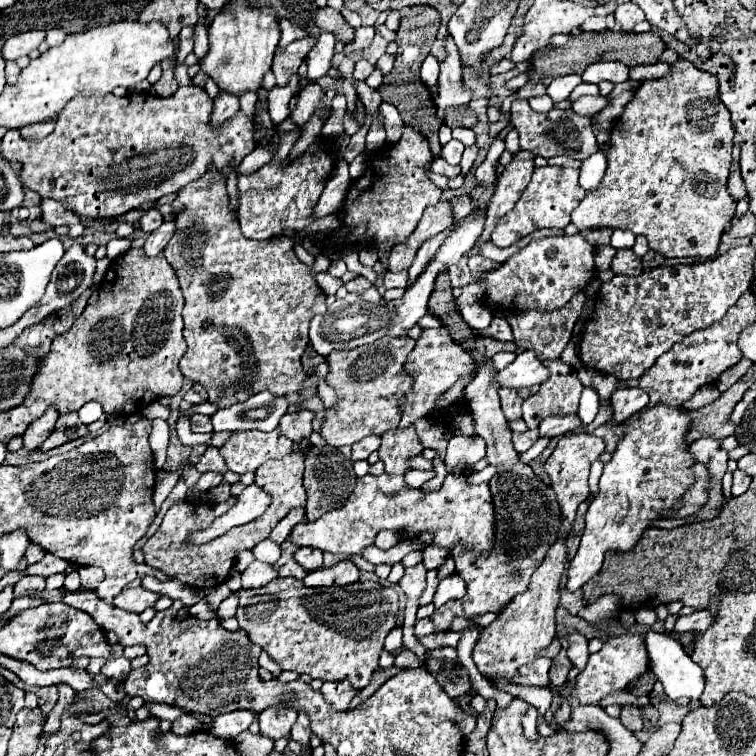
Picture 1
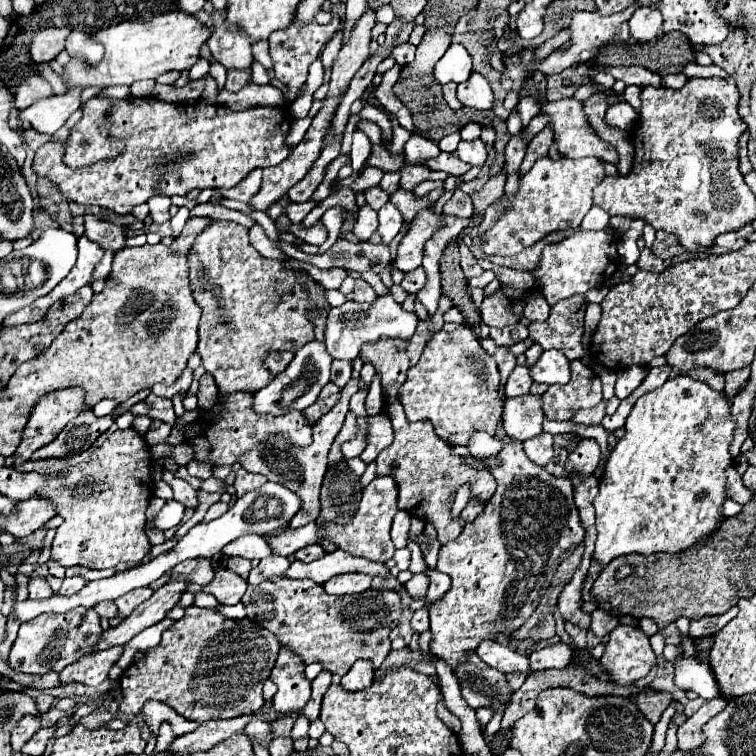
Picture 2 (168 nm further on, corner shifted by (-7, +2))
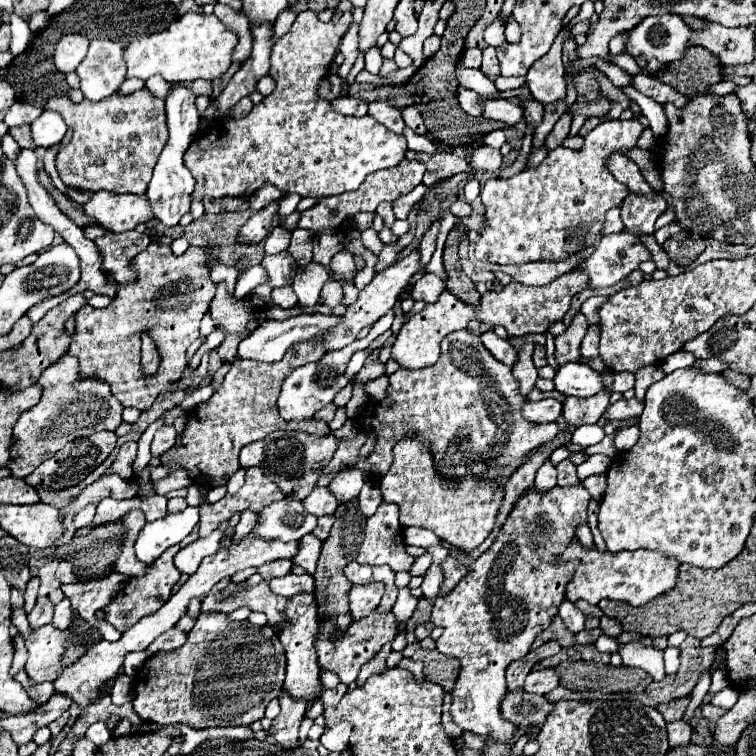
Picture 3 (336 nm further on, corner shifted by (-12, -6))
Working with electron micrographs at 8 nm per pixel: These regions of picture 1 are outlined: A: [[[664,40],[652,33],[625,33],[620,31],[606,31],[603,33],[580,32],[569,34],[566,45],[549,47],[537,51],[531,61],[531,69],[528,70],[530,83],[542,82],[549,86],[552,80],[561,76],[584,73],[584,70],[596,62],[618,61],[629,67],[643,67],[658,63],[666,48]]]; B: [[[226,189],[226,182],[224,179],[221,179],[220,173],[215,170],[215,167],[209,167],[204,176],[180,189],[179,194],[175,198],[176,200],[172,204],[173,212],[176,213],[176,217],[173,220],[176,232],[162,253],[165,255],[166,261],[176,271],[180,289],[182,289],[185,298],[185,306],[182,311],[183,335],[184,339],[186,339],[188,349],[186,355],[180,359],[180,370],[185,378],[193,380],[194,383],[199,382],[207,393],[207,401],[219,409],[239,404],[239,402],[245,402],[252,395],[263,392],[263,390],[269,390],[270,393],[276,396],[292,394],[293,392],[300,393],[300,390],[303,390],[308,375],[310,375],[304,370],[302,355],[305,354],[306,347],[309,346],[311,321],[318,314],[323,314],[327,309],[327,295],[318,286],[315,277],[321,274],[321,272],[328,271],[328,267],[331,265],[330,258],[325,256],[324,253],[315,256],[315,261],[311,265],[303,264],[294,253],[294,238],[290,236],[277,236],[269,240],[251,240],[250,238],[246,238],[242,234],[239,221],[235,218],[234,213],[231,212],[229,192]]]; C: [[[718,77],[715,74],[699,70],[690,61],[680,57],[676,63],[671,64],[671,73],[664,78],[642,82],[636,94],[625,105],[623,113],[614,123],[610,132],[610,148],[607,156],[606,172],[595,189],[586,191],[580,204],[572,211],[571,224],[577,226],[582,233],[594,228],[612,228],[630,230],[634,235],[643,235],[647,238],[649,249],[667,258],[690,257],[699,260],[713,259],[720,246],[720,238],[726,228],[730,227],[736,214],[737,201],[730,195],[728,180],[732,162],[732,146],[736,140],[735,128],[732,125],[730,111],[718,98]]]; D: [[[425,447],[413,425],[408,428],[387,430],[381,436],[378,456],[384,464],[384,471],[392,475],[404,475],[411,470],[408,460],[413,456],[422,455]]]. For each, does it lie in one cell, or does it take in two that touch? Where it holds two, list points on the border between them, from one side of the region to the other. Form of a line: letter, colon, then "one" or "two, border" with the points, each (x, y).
A: one
B: one
C: one
D: one

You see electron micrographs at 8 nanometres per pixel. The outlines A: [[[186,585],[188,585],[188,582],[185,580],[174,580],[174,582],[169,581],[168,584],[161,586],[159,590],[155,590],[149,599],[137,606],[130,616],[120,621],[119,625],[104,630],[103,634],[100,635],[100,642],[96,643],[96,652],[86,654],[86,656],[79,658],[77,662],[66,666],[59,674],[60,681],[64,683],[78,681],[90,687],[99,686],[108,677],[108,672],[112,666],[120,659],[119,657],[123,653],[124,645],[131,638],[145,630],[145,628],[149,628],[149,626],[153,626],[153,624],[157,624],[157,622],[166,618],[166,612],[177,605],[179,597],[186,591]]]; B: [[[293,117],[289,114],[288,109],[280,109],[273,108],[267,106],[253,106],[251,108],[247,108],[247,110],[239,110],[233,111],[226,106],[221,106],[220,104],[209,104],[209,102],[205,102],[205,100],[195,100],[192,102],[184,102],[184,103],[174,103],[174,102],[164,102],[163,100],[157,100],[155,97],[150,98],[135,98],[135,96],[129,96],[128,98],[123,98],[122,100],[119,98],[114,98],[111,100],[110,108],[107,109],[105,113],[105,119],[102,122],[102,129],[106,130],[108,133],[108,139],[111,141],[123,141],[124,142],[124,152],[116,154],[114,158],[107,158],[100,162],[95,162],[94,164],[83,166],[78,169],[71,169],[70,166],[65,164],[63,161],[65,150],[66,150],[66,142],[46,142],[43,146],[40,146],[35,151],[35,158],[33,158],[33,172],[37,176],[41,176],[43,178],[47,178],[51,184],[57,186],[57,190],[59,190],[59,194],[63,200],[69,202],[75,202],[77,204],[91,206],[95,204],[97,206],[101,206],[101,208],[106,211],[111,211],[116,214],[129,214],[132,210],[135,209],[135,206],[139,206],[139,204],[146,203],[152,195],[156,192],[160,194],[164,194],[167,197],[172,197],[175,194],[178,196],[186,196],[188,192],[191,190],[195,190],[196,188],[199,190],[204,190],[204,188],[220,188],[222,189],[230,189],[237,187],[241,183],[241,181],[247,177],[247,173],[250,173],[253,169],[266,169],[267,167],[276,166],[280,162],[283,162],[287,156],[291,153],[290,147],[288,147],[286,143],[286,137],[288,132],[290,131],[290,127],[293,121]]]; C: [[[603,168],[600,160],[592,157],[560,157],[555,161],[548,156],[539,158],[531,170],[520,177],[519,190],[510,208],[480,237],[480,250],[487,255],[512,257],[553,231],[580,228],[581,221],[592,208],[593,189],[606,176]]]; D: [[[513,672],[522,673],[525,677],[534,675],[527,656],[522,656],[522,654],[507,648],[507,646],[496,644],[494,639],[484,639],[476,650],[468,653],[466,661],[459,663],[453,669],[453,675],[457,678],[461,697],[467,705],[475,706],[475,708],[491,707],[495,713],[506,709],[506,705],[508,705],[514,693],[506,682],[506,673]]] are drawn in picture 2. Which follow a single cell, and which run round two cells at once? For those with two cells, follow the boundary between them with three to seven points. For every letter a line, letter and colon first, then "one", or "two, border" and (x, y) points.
A: two, border (123, 645), (114, 645), (96, 652)
B: one
C: one
D: two, border (473, 651), (486, 663), (505, 673)

